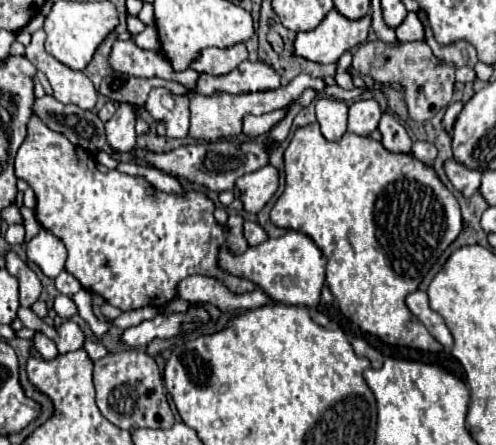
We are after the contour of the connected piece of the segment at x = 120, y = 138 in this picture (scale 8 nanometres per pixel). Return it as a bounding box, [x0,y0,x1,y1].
[106,103,136,153]

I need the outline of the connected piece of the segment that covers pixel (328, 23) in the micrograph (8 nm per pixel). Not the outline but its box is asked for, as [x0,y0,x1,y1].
[294,9,370,63]

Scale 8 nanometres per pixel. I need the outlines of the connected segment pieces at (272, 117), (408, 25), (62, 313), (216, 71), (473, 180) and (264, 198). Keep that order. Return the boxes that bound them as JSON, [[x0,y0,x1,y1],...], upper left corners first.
[[242,109,286,137],[396,13,424,43],[54,295,78,319],[192,43,248,77],[444,161,480,197],[236,165,278,213]]

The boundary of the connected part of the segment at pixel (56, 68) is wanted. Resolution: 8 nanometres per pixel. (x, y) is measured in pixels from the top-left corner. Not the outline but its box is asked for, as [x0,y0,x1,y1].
[26,31,98,109]

